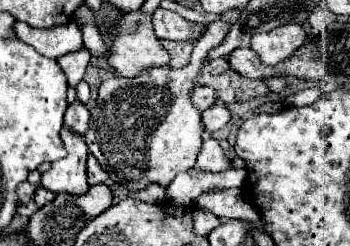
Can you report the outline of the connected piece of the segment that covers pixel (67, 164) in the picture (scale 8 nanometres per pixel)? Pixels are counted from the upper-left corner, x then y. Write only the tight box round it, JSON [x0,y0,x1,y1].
[41,127,89,195]

